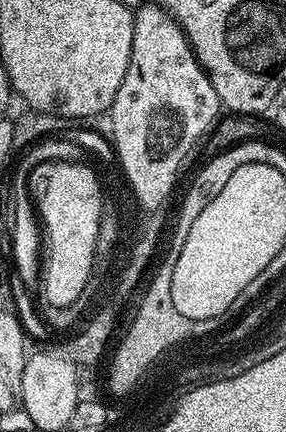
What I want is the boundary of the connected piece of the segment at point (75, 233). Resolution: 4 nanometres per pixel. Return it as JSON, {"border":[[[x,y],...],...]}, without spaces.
{"border":[[[80,161],[42,162],[31,171],[28,182],[29,196],[44,230],[44,268],[40,273],[40,286],[46,296],[45,304],[59,309],[68,308],[79,298],[91,271],[90,251],[100,226],[100,191],[104,185],[88,166]]]}

